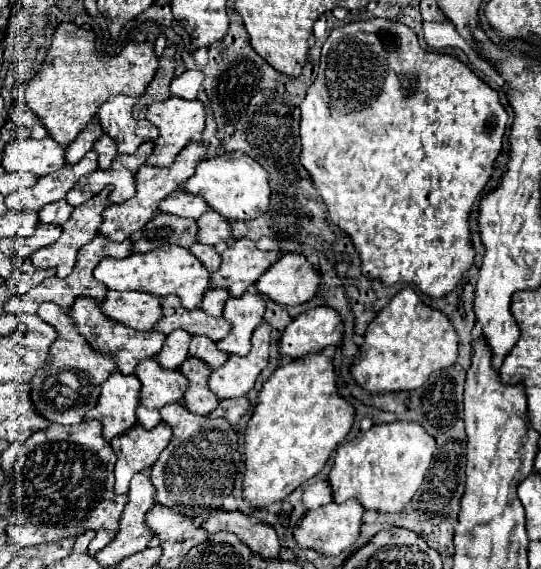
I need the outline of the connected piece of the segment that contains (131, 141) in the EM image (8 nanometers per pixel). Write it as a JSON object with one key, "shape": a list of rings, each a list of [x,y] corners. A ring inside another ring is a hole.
{"shape":[[[129,96],[109,98],[99,110],[97,120],[103,134],[117,142],[119,154],[131,154],[143,142],[155,142],[159,130],[149,120],[135,120],[131,108],[137,100]]]}

